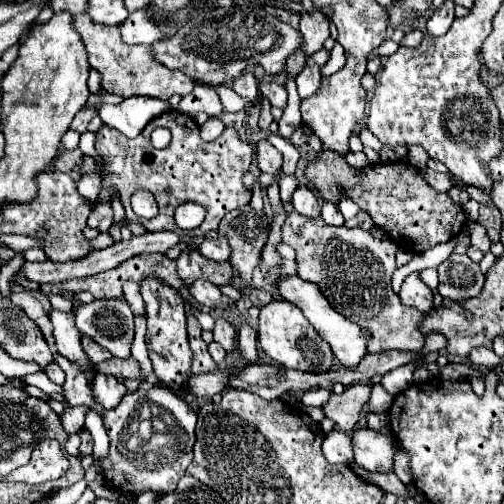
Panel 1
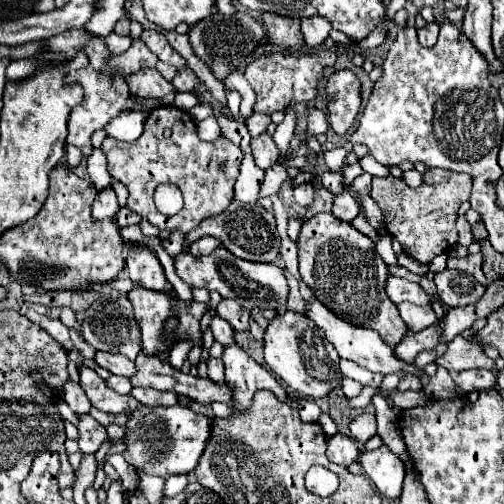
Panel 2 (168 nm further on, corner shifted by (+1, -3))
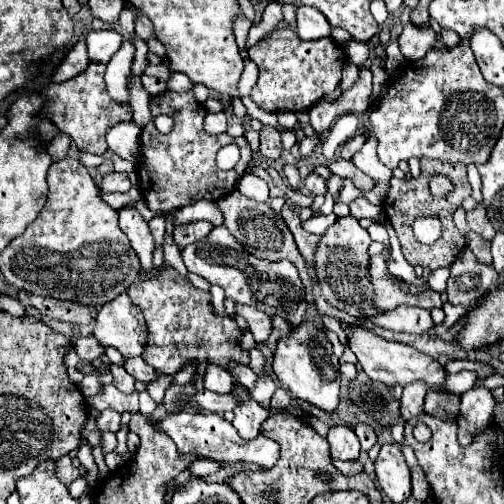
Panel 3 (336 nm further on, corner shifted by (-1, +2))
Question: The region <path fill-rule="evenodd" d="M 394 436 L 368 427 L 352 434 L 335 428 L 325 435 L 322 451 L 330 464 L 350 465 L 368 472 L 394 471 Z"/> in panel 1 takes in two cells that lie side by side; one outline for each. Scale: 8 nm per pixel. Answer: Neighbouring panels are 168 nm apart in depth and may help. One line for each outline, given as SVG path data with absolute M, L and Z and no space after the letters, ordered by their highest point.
M368 427L352 432L354 466L368 472L394 471L394 436Z
M335 428L325 435L322 442L325 461L330 464L354 466L352 435Z

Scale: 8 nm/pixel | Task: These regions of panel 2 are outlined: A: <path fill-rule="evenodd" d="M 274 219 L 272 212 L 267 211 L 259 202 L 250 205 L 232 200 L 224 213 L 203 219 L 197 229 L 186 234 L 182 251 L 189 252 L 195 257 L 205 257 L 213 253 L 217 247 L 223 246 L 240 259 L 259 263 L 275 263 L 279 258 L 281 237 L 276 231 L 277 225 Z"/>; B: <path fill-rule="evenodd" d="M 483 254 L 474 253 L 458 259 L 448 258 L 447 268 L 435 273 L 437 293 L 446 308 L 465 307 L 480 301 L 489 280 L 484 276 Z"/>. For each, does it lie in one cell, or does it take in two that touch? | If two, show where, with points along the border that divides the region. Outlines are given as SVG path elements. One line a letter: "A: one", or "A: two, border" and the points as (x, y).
A: two, border (221, 245), (214, 236), (207, 234), (194, 240), (188, 246), (189, 251)
B: two, border (447, 268), (468, 271), (484, 286)

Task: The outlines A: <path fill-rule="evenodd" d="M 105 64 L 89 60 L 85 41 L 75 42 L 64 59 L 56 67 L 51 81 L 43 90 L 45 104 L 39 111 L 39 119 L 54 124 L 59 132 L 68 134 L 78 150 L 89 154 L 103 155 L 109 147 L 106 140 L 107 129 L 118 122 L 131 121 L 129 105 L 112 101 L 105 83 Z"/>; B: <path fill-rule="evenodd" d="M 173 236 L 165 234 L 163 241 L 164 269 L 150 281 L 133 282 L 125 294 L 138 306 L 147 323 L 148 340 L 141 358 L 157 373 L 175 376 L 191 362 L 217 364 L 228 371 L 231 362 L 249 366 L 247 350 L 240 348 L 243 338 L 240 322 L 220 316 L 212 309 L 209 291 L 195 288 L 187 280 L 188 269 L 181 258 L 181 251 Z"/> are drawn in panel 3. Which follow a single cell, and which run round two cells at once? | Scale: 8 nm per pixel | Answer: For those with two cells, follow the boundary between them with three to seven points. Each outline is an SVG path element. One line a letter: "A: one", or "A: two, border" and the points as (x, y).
A: two, border (91, 61), (74, 77), (65, 81), (52, 82)
B: two, border (164, 263), (169, 263), (185, 278)

